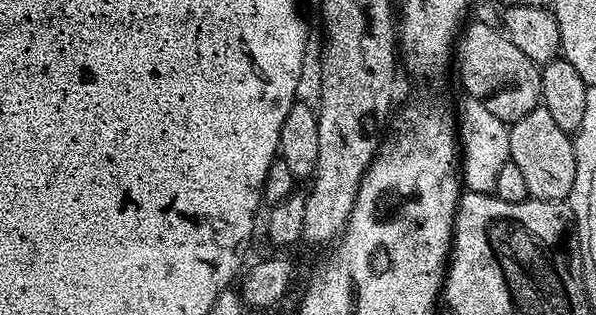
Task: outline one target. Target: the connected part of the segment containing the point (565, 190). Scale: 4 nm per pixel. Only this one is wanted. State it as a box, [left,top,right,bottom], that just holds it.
[509,105,575,200]

